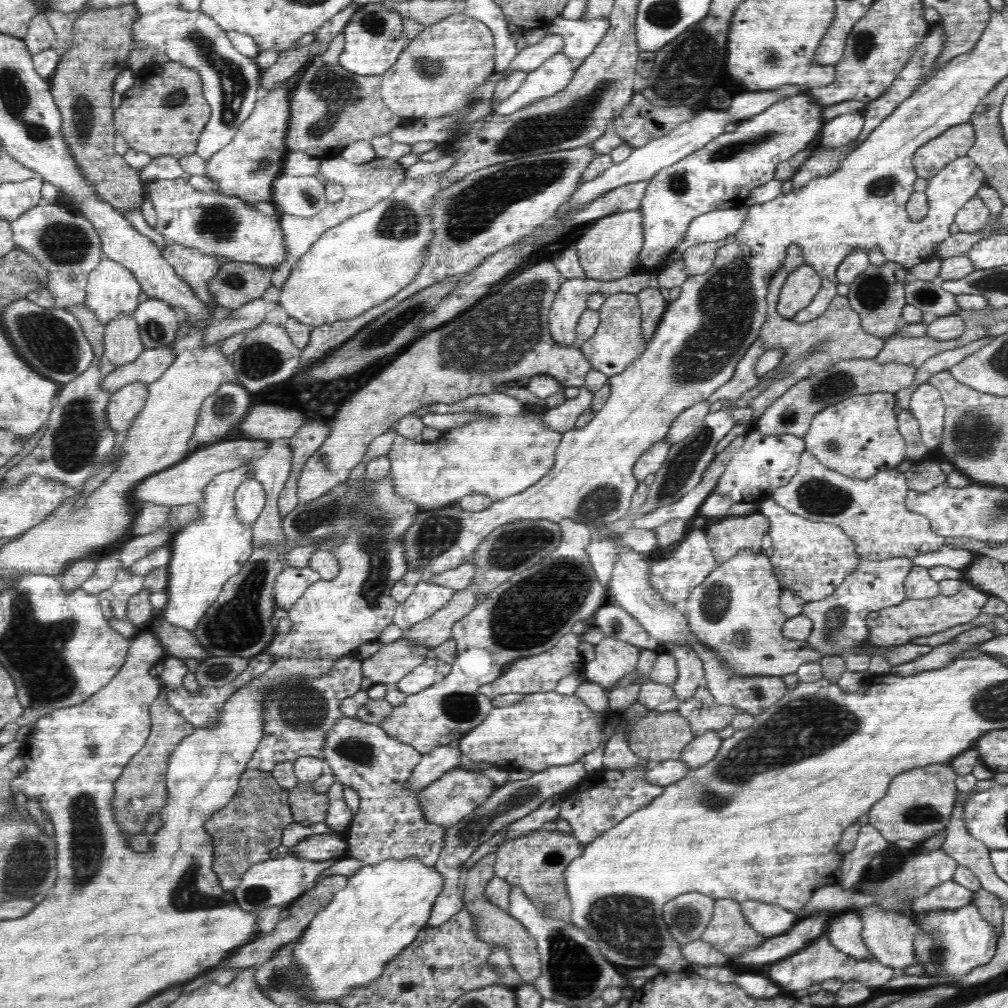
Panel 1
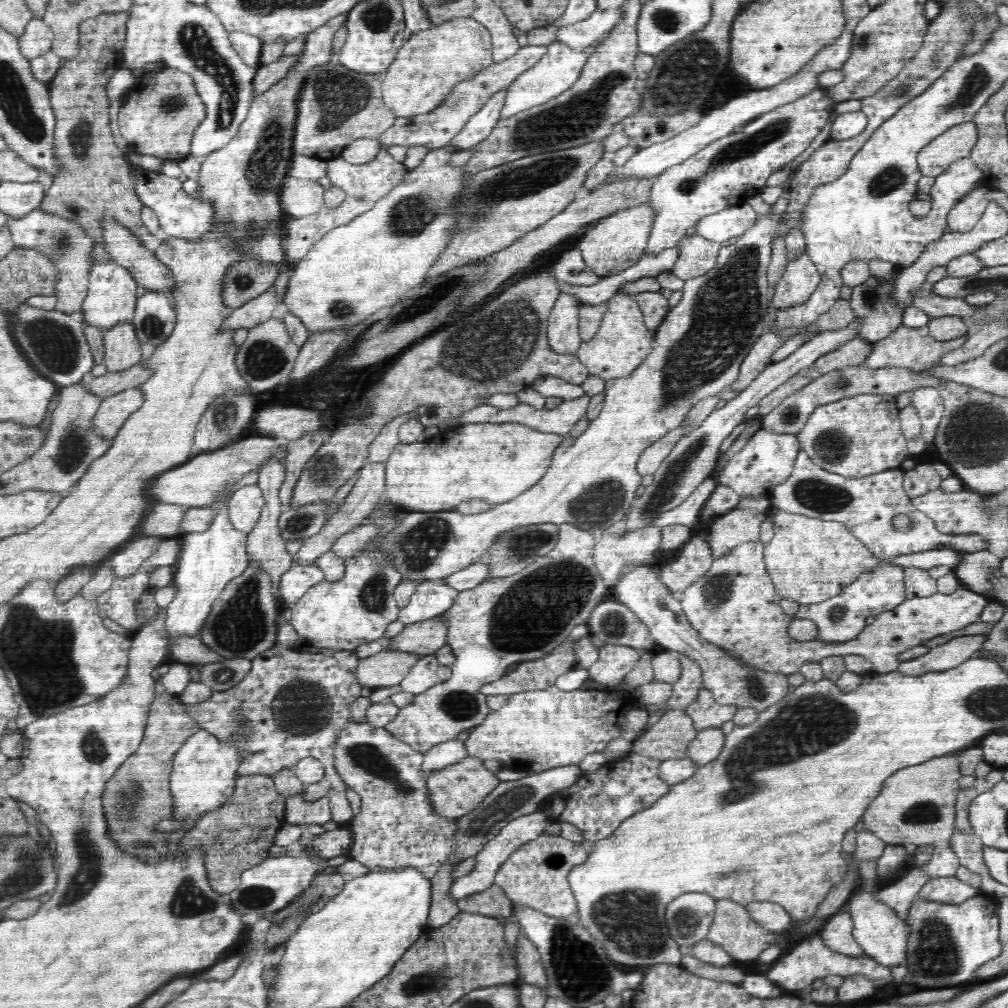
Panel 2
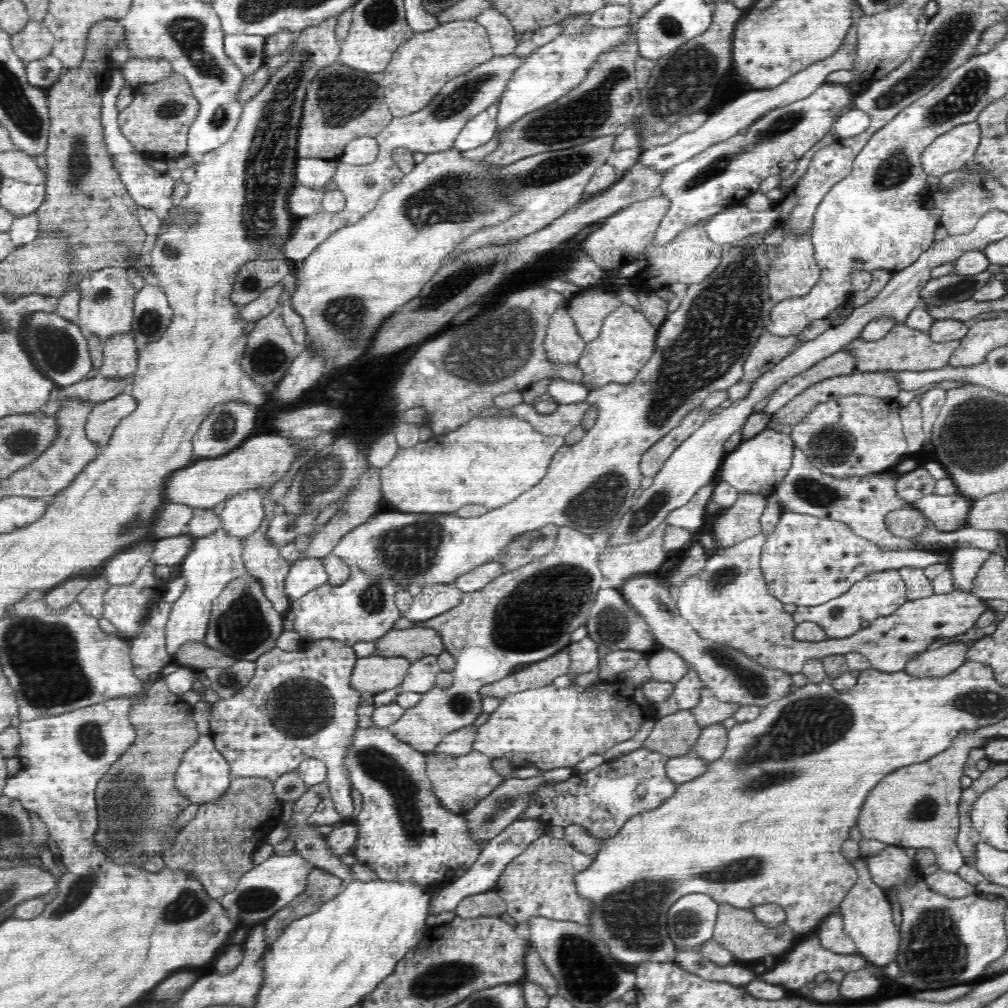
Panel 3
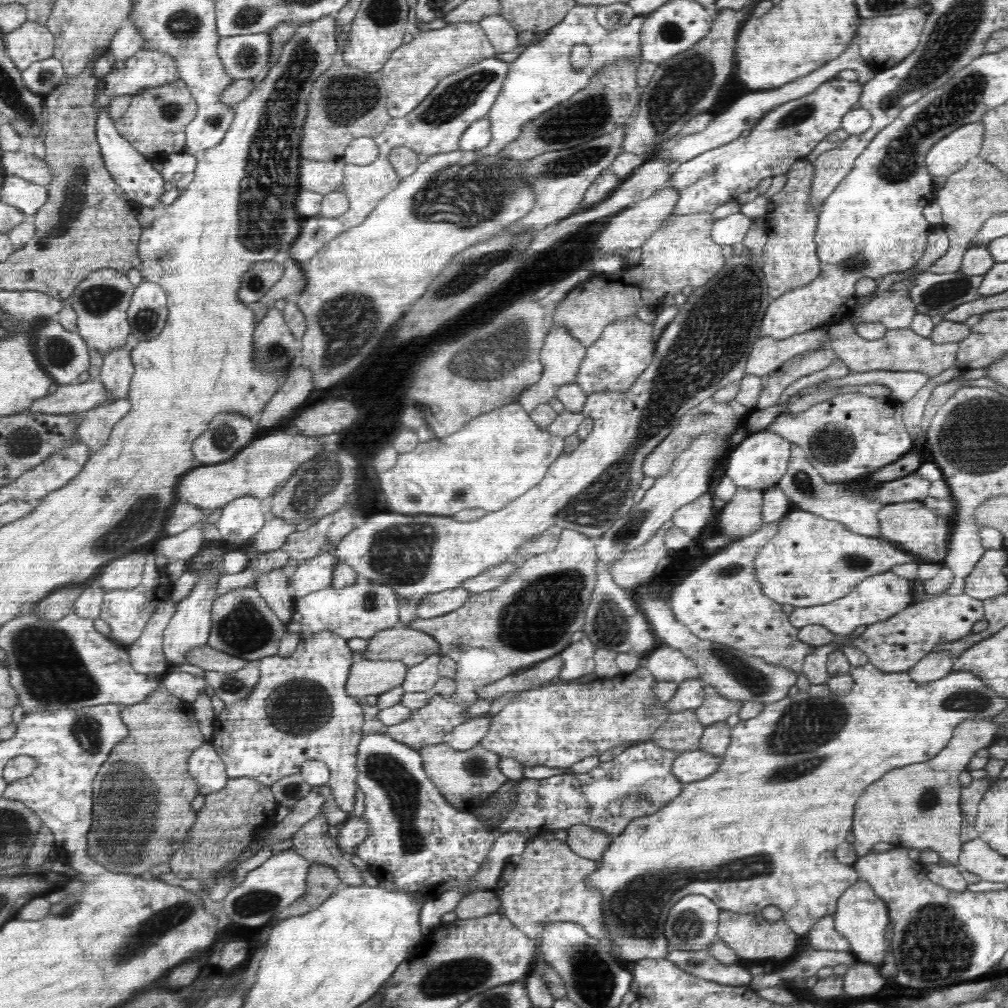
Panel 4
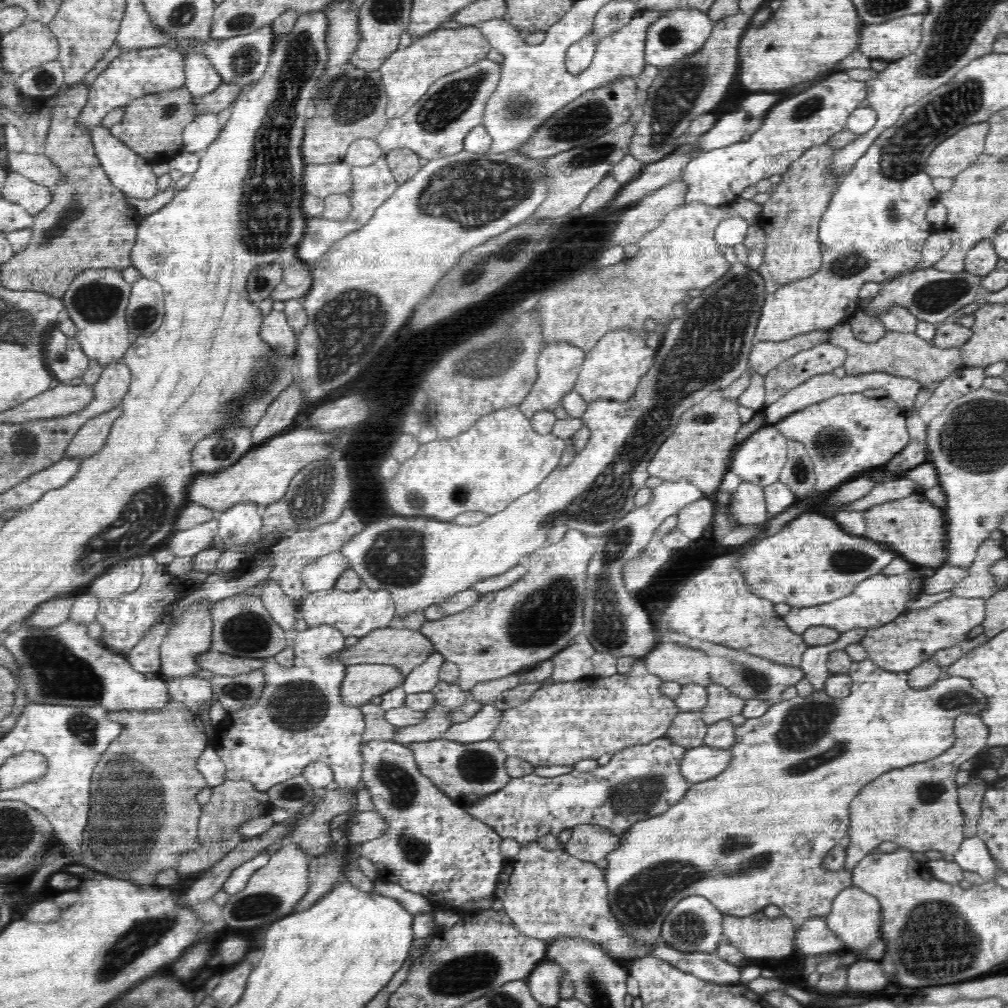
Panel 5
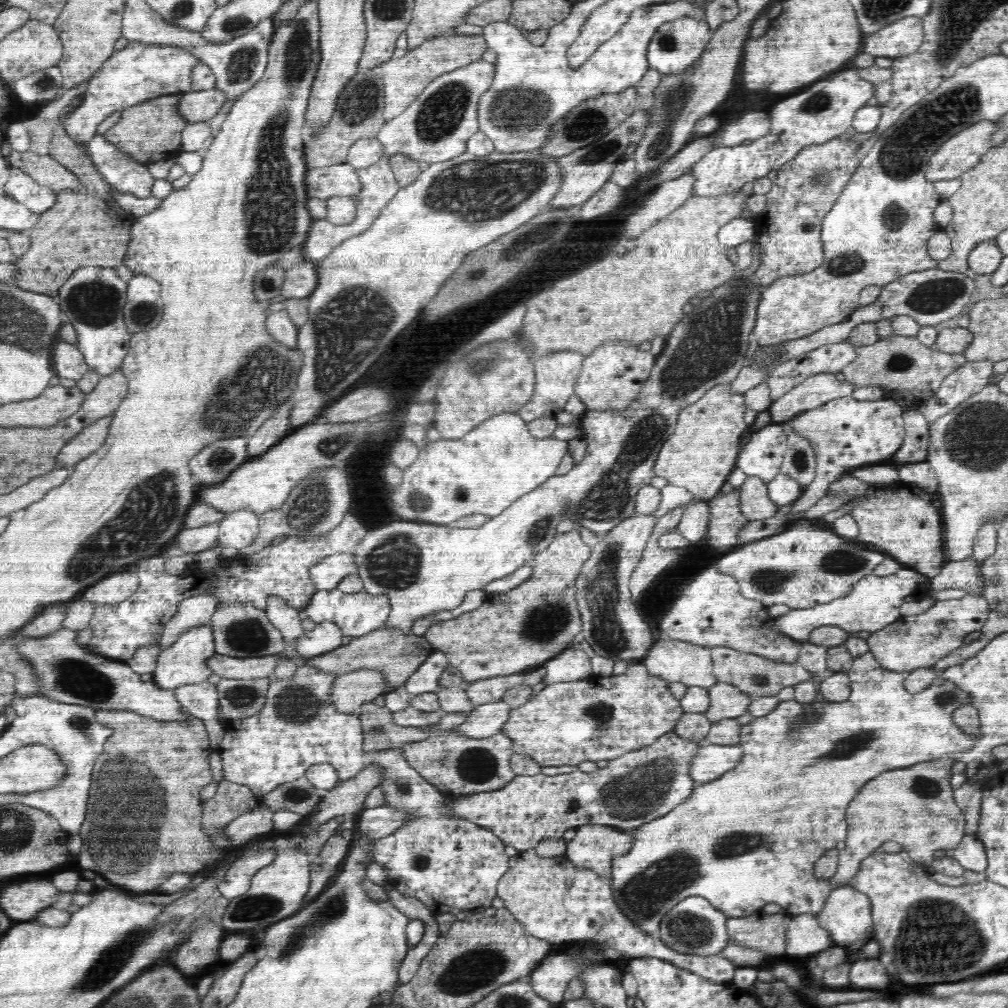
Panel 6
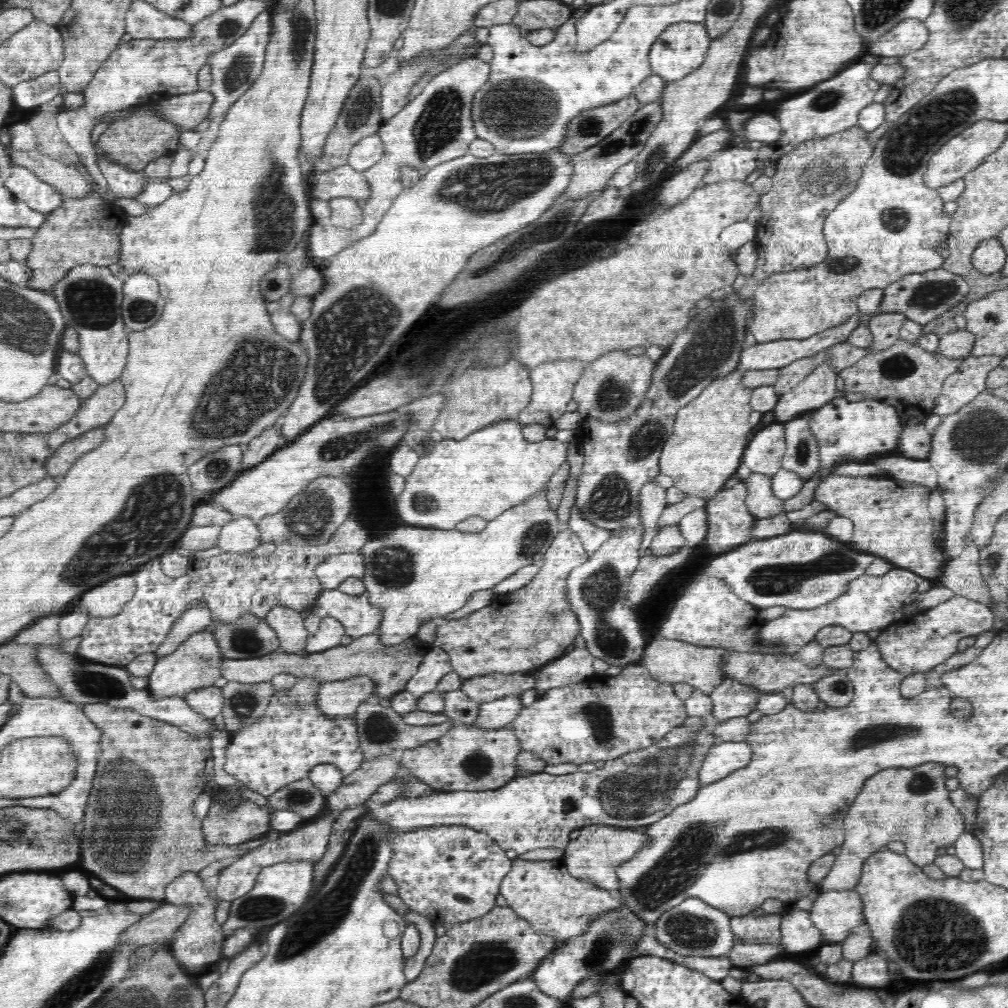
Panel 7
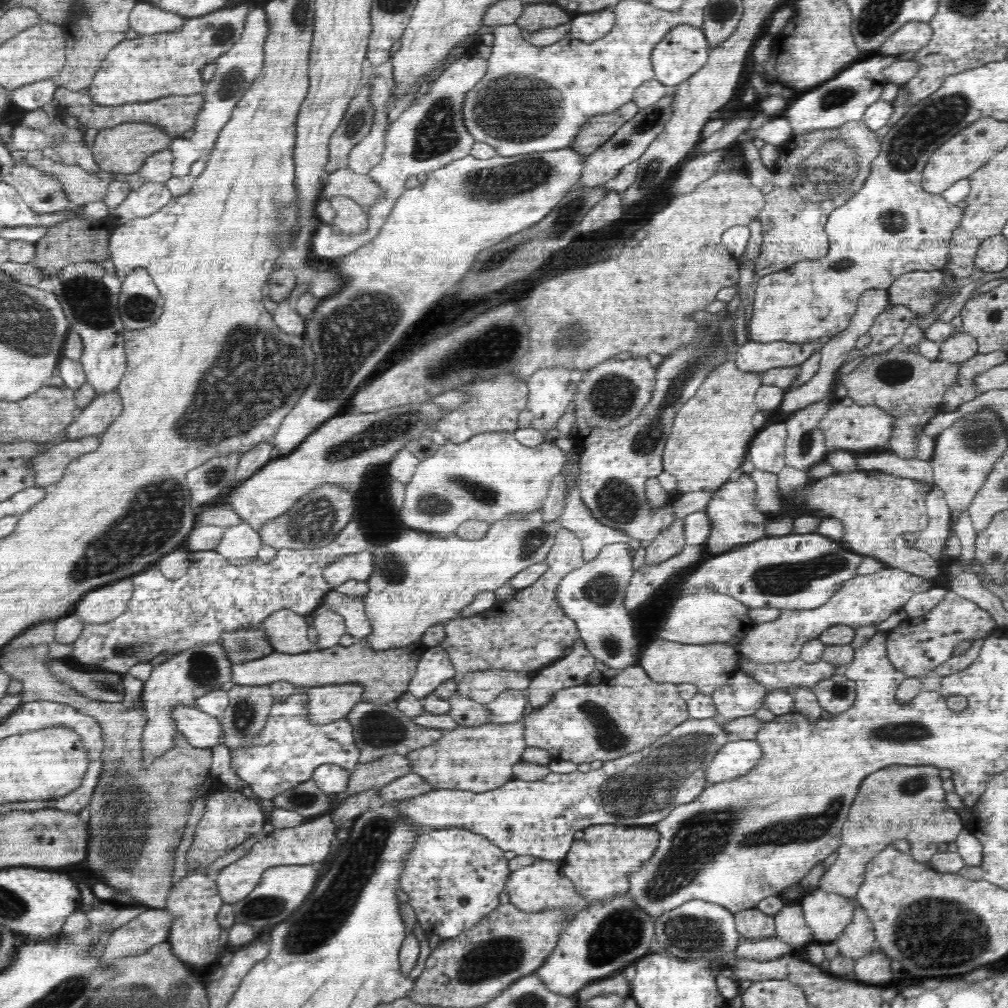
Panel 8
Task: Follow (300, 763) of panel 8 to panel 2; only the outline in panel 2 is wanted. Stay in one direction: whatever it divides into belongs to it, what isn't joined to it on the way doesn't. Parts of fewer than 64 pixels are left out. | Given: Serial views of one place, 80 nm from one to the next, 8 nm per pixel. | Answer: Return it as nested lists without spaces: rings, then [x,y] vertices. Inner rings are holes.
[[[276,644],[251,661],[250,672],[247,672],[237,686],[228,691],[214,691],[209,699],[201,703],[186,704],[186,711],[202,730],[213,734],[220,742],[235,742],[243,752],[243,757],[238,763],[238,776],[248,776],[248,774],[274,776],[282,768],[294,769],[303,758],[312,757],[320,761],[325,768],[325,779],[329,780],[329,791],[326,795],[330,801],[332,820],[340,826],[347,826],[355,814],[346,797],[349,786],[334,767],[334,750],[342,728],[352,721],[350,704],[360,696],[362,690],[356,680],[358,656],[355,651],[336,651],[330,648],[321,648],[315,653],[299,653]],[[242,718],[245,718],[247,723],[242,723],[240,721]]]

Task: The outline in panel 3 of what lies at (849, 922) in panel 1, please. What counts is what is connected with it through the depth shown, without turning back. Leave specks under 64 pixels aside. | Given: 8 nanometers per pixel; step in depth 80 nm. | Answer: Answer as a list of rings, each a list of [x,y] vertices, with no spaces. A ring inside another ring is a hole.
[[[834,914],[824,919],[813,933],[828,951],[842,955],[856,954],[855,942],[843,930],[844,919],[840,914]]]

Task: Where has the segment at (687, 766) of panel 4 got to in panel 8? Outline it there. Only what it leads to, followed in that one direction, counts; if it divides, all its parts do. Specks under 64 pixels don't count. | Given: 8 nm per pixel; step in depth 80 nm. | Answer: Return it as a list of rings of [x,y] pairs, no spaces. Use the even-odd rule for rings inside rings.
[[[731,740],[712,758],[706,770],[706,782],[710,785],[744,776],[761,762],[762,756],[762,747],[756,740]]]

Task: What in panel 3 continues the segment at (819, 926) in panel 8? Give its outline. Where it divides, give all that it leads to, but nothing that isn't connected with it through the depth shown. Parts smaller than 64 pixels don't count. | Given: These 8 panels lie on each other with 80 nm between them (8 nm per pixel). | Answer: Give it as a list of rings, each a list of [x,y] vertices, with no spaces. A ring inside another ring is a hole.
[[[861,857],[849,862],[857,870],[857,881],[850,892],[839,905],[839,913],[844,919],[844,932],[855,942],[856,954],[868,960],[872,965],[886,967],[896,960],[900,948],[900,928],[896,927],[892,919],[892,906],[884,890],[874,884],[865,863]]]

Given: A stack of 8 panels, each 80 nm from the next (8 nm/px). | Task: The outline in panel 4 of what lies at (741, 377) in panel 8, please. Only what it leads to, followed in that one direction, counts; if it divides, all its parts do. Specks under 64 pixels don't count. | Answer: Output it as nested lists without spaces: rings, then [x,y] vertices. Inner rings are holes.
[[[712,397],[704,399],[701,404],[686,412],[676,427],[673,427],[669,436],[647,456],[643,464],[643,472],[646,477],[654,479],[667,476],[675,466],[676,458],[682,455],[701,435],[708,435],[718,431],[720,435],[731,435],[735,431],[737,416],[734,410],[727,404],[714,401]]]

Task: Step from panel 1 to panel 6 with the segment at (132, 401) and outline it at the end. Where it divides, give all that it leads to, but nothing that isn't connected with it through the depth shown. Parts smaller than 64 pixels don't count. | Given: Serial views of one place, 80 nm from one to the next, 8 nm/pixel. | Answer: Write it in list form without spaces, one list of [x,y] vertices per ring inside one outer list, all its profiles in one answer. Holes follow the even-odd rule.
[[[114,414],[104,419],[99,419],[96,423],[84,428],[84,431],[79,436],[70,440],[56,455],[54,469],[68,469],[80,462],[84,457],[96,452],[99,447],[102,447],[107,440],[108,428],[113,416]]]

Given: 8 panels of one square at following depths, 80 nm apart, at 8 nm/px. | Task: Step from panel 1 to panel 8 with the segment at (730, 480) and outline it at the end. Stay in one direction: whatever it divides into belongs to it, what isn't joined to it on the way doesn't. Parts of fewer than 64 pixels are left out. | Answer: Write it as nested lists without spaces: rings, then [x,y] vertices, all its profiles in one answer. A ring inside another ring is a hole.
[[[785,421],[778,422],[770,426],[768,425],[766,428],[762,428],[762,430],[760,430],[757,436],[753,439],[745,459],[750,459],[750,461],[752,461],[752,465],[754,465],[754,468],[758,470],[778,474],[782,468],[786,466],[784,456],[786,452],[785,447],[787,444],[787,439],[788,434]]]

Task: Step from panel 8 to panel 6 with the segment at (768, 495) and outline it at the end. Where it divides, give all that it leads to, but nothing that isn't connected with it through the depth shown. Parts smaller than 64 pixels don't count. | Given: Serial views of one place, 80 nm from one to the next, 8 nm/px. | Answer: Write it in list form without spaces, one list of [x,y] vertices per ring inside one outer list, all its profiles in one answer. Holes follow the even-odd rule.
[[[756,476],[749,477],[739,488],[739,491],[738,505],[740,505],[742,515],[748,521],[764,520],[778,512],[779,508],[769,499],[767,484],[764,483],[764,480]]]

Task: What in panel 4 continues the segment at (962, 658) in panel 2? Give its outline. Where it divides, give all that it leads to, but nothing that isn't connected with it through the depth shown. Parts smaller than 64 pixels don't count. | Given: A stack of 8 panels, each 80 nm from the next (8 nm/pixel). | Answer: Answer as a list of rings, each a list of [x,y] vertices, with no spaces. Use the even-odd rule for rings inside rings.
[[[947,650],[946,652],[938,652],[938,654],[930,652],[928,656],[922,658],[918,664],[907,671],[914,683],[927,684],[940,680],[950,673],[955,660],[956,658],[952,658],[951,652]]]

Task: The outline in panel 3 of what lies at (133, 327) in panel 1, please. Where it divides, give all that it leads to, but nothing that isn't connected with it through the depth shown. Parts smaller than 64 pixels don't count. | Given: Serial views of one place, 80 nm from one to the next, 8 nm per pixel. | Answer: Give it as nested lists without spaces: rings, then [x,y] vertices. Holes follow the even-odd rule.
[[[131,332],[110,336],[104,343],[104,358],[98,374],[104,378],[128,378],[136,372],[138,351]]]

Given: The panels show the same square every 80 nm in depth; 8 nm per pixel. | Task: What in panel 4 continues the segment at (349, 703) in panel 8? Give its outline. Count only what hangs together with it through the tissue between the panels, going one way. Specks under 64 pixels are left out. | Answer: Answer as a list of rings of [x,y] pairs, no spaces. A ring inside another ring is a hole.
[[[356,658],[348,675],[346,694],[362,702],[366,696],[378,696],[401,686],[408,669],[401,660]]]

